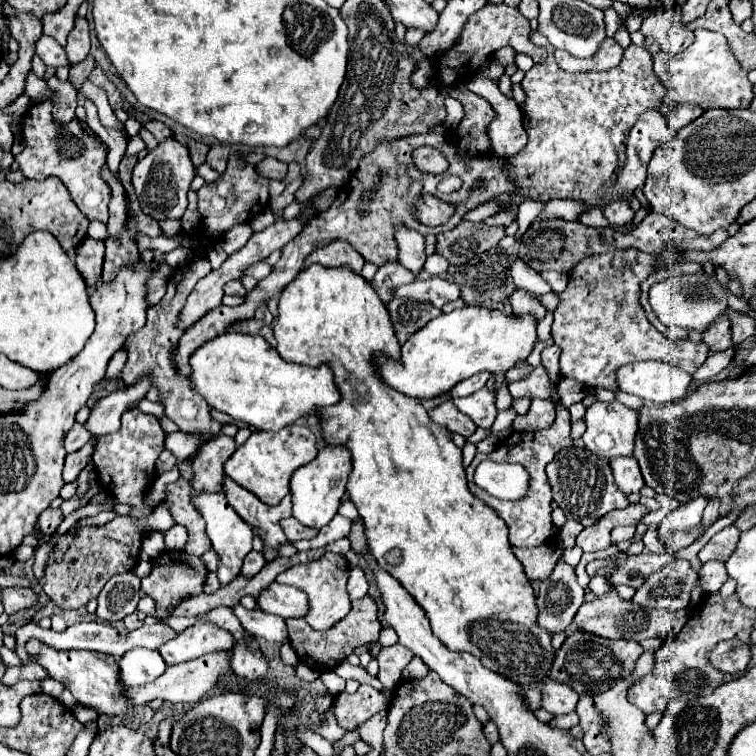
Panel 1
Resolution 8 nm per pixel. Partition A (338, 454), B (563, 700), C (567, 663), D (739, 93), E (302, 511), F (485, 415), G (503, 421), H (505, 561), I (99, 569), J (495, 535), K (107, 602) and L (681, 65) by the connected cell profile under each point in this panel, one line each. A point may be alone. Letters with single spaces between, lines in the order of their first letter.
A E
B
C
D L
F
G
H J
I
K

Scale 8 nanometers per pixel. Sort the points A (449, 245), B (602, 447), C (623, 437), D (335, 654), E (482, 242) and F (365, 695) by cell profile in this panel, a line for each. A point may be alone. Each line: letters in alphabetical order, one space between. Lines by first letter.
A E
B C
D
F

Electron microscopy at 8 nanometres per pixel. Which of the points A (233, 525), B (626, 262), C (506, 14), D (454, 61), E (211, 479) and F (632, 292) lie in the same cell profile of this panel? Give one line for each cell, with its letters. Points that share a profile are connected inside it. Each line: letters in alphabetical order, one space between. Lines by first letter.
A
B F
C D
E

